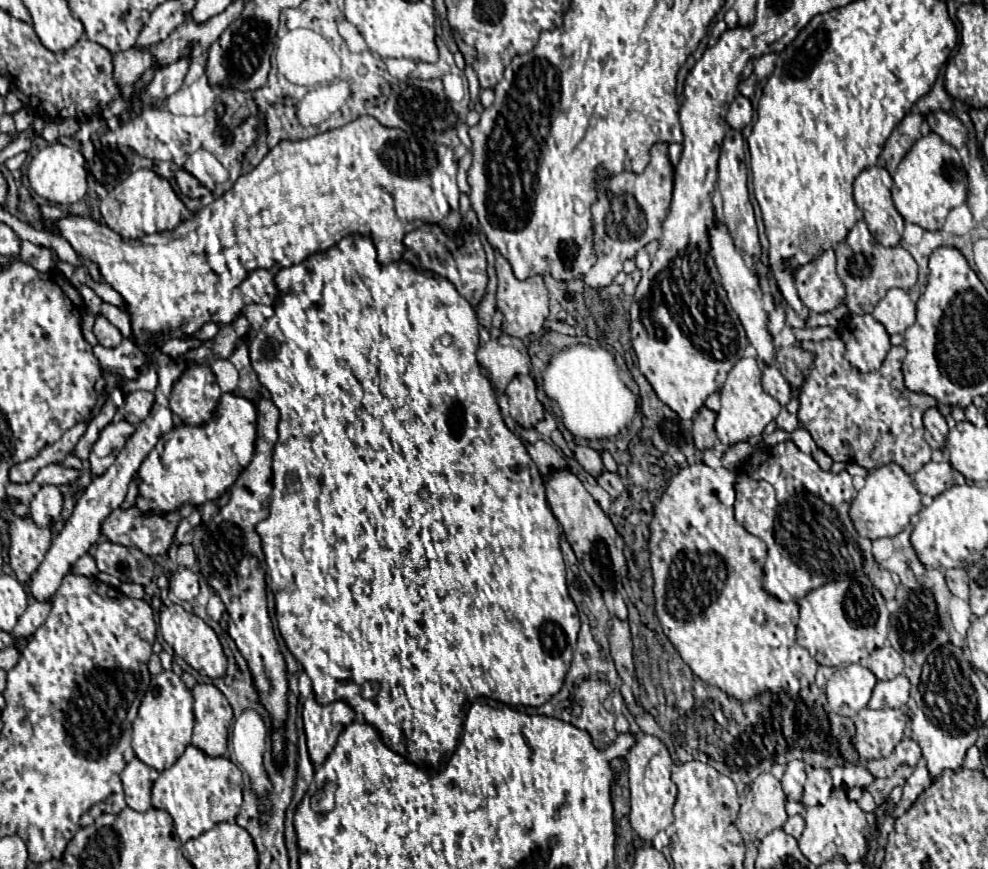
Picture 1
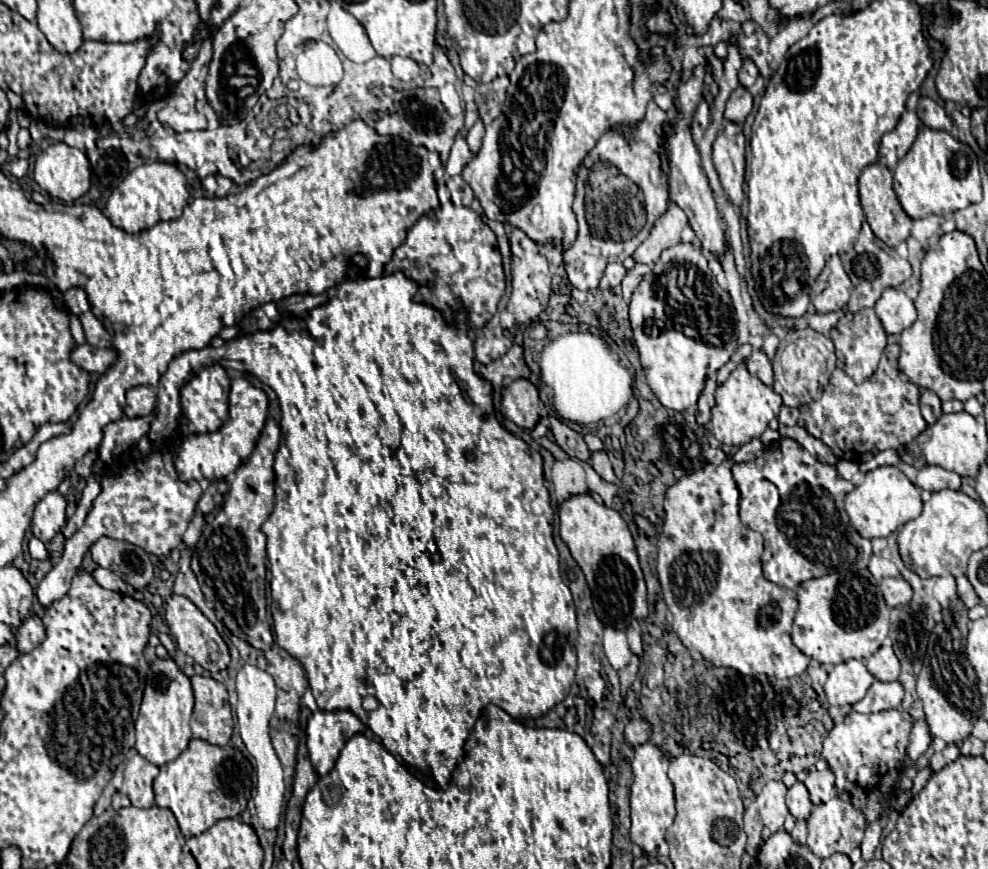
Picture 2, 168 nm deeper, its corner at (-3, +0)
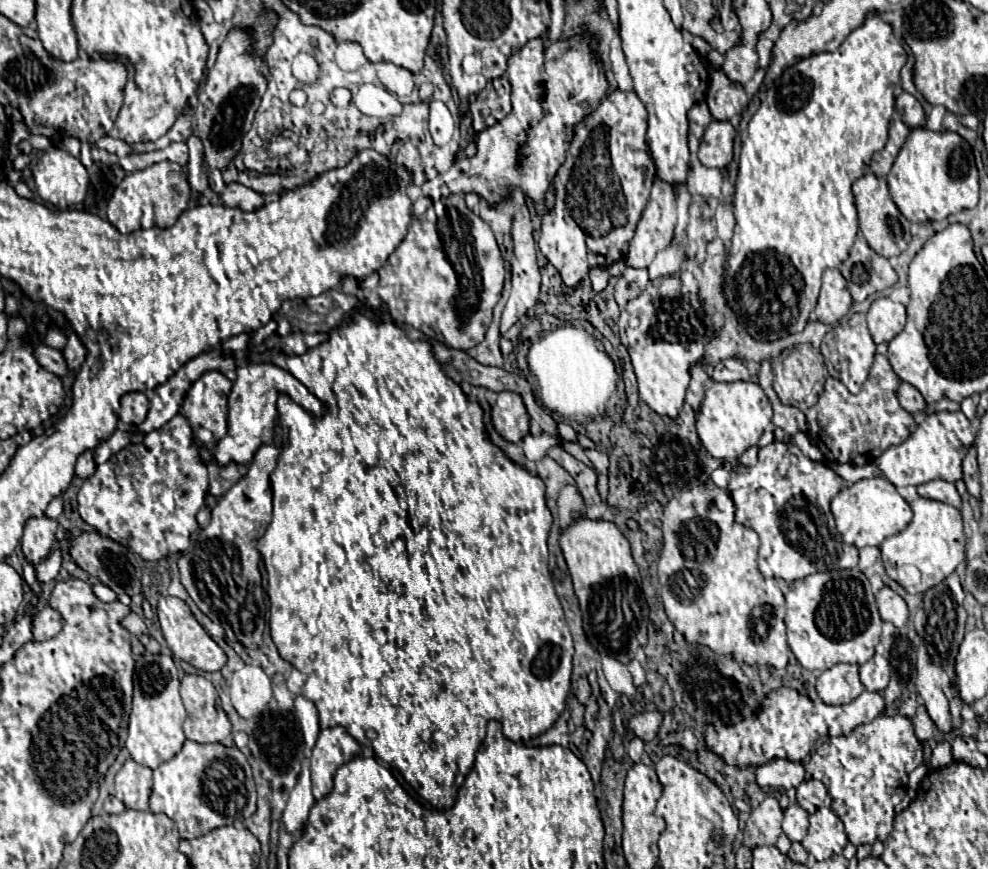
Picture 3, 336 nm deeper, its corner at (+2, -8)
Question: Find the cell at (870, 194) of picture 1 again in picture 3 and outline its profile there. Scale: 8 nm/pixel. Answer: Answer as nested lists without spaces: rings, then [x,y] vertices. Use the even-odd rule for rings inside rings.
[[[871,170],[861,176],[859,180],[855,180],[853,184],[853,196],[855,196],[855,206],[859,212],[859,228],[863,232],[863,236],[867,238],[867,244],[877,252],[883,254],[885,258],[897,256],[901,254],[909,240],[911,240],[911,232],[909,232],[909,220],[897,210],[895,202],[889,196],[888,185],[883,178],[877,178]]]

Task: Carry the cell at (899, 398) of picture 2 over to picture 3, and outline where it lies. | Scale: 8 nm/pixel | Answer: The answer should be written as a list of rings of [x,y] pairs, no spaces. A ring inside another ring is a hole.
[[[875,354],[869,378],[857,396],[853,396],[839,380],[827,378],[819,402],[805,412],[809,422],[809,440],[821,450],[821,454],[829,462],[837,464],[857,464],[857,460],[871,462],[871,458],[879,458],[879,454],[883,454],[887,448],[903,444],[917,428],[917,424],[915,418],[901,408],[895,396],[899,384],[899,376],[893,372],[887,356],[883,354]]]

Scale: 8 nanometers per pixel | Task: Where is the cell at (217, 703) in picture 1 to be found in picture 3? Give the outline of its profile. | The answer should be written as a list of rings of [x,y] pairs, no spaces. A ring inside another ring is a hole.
[[[185,674],[181,678],[181,698],[187,708],[185,736],[199,744],[225,742],[231,736],[231,722],[219,706],[215,686],[199,674]]]

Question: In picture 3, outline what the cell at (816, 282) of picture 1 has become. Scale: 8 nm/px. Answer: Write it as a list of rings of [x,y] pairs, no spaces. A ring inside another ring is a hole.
[[[829,268],[823,272],[821,294],[815,306],[815,316],[823,324],[835,324],[841,320],[851,308],[851,294],[847,290],[847,282],[839,270]]]

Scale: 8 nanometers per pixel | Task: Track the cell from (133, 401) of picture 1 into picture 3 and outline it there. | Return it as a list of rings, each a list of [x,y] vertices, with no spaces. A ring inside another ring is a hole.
[[[129,392],[121,398],[121,410],[119,410],[119,418],[123,424],[129,426],[139,426],[149,410],[149,400],[143,392]]]

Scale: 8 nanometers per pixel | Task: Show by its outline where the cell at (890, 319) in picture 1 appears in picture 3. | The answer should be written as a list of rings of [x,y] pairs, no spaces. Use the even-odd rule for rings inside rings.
[[[877,298],[867,312],[867,322],[875,344],[891,342],[905,326],[905,306],[891,298]]]

